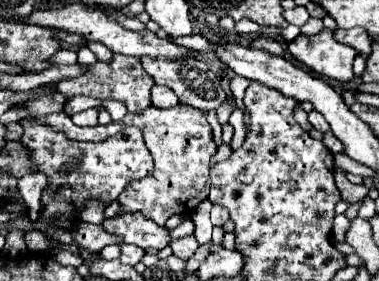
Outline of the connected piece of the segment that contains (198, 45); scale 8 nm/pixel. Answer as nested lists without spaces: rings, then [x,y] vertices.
[[[195,34],[195,36],[185,36],[185,38],[175,38],[173,42],[179,44],[179,46],[185,46],[185,48],[197,50],[197,52],[211,52],[209,42],[207,42],[203,36],[199,36],[199,34]]]

